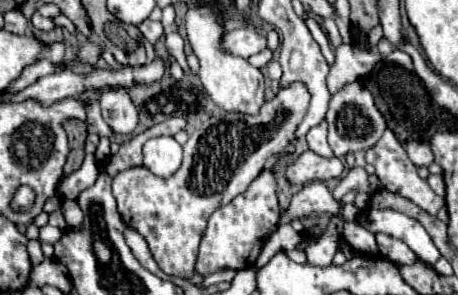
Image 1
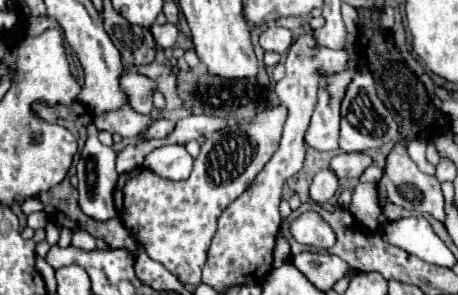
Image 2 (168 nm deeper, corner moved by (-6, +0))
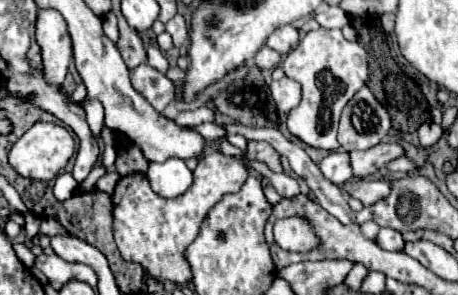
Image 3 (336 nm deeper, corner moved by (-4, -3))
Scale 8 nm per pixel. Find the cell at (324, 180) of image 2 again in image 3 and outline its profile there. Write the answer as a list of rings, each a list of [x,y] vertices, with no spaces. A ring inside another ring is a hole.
[[[342,150],[330,152],[322,162],[320,162],[320,170],[324,174],[326,180],[330,180],[336,186],[342,186],[344,182],[348,182],[352,178],[350,174],[350,162],[348,162],[348,154]]]

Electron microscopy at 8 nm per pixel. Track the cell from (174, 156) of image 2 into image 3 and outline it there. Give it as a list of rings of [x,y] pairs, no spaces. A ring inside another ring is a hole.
[[[168,158],[166,162],[150,162],[146,172],[150,186],[164,198],[184,194],[192,184],[192,170],[182,158]]]

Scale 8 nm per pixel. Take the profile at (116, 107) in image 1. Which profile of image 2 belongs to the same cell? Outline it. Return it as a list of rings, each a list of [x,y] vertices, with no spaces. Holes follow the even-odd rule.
[[[126,73],[122,77],[122,89],[128,93],[128,107],[132,107],[138,113],[150,113],[154,109],[152,95],[158,91],[158,85],[154,79],[142,75],[142,73]]]

